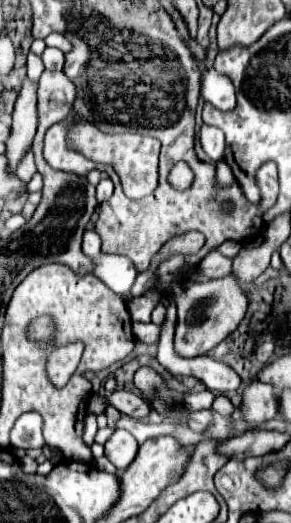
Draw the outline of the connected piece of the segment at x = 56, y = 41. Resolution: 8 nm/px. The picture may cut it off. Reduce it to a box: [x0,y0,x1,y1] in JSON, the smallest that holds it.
[46,33,70,51]

